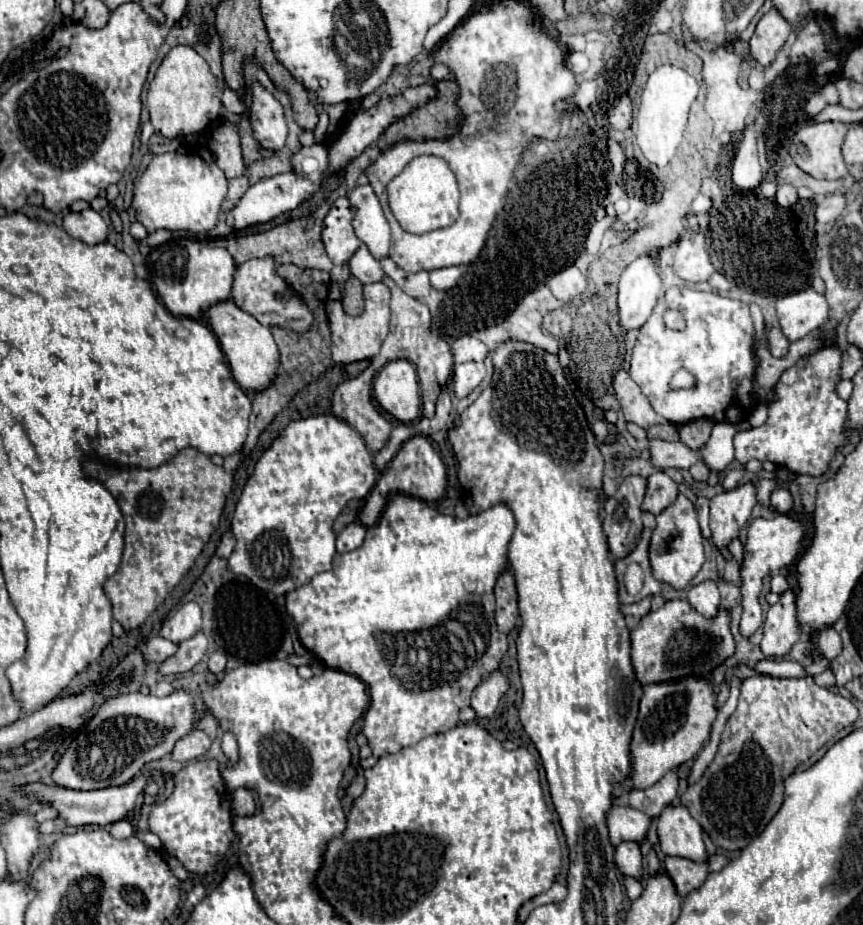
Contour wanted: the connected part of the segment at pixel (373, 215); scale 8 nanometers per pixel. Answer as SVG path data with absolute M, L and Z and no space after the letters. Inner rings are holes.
M370 184L356 186L350 194L350 202L358 208L354 218L356 236L368 246L374 258L388 256L390 226L382 214L380 202Z

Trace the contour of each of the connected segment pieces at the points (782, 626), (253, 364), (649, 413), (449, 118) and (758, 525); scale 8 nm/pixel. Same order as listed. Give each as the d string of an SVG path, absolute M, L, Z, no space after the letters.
M788 590L780 596L780 602L770 606L764 622L764 640L760 644L764 656L786 656L790 648L802 638L796 622L794 592Z
M232 300L216 302L208 310L204 310L204 320L216 334L216 338L230 362L236 382L244 390L256 392L256 390L266 388L272 382L276 368L278 368L278 346L276 346L270 330L266 326L262 326L254 316L240 310Z
M618 370L616 376L614 376L614 396L618 398L618 402L622 406L626 422L634 422L642 428L650 428L654 424L668 422L666 418L658 416L650 408L648 400L642 396L640 388L632 382L628 372L624 372L624 370Z
M438 80L434 82L438 94L434 98L430 98L430 102L426 102L426 106L420 106L418 110L412 110L410 114L398 118L396 122L392 122L392 126L386 128L386 132L378 138L376 146L380 150L386 150L388 146L392 146L398 140L422 140L422 138L444 138L452 132L456 132L456 124L460 118L458 106L456 106L456 96L458 96L458 86L450 80Z
M776 514L770 520L756 518L750 524L750 534L744 544L744 560L740 566L740 594L742 594L742 610L744 610L740 620L740 634L744 638L750 638L762 624L760 598L762 598L764 576L792 564L804 548L804 536L806 536L806 524L800 518L792 518L786 514Z

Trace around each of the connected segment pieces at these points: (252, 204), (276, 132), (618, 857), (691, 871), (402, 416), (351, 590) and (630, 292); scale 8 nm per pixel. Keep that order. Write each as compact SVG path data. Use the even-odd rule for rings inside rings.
M286 172L286 174L276 174L272 178L262 178L256 184L252 184L244 196L240 198L240 202L234 206L234 210L228 216L228 222L234 228L246 228L252 224L260 224L260 222L268 222L284 212L290 212L294 208L298 208L304 200L312 198L316 192L320 192L320 182L312 182L304 176L300 176L298 172Z
M254 82L252 86L250 126L262 148L272 152L284 148L288 136L284 108L260 82Z
M636 842L618 844L614 860L616 860L616 866L622 874L634 876L634 878L642 876L642 854L640 854L640 848Z
M668 856L664 860L664 868L682 898L688 892L700 888L708 876L708 862L692 862L688 858L670 858Z
M392 360L374 376L374 398L398 422L420 418L420 386L416 368L408 360Z
M394 494L390 502L386 504L386 510L382 512L382 518L378 520L376 526L370 526L366 532L366 540L360 548L346 552L346 554L336 554L332 560L332 570L316 574L306 586L294 588L290 594L286 594L286 610L298 624L298 636L300 642L314 652L318 658L326 662L326 666L334 670L342 670L346 674L352 674L360 678L368 686L370 694L370 706L364 712L364 726L362 734L368 738L368 746L372 748L374 758L382 758L386 754L394 754L402 748L416 746L422 738L438 732L446 732L454 726L458 726L458 712L464 706L470 706L470 696L472 690L492 672L500 666L502 656L508 650L508 640L506 634L502 634L494 622L494 584L500 574L508 566L508 542L514 532L514 516L506 504L498 504L478 516L470 516L466 520L454 518L454 516L444 516L430 508L426 502L420 498L410 498L408 494Z
M640 256L622 272L618 284L618 318L624 334L646 324L660 298L660 286L662 280L654 256Z

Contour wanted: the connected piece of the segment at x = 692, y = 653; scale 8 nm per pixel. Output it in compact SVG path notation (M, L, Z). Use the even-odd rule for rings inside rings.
M668 600L662 608L650 610L630 632L630 642L634 674L642 686L678 682L686 676L710 678L736 650L728 610L718 610L716 616L706 618L698 614L688 600Z

